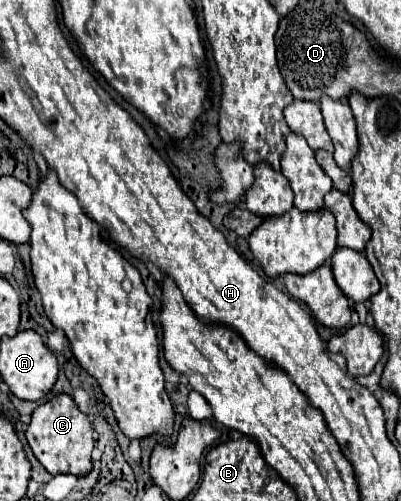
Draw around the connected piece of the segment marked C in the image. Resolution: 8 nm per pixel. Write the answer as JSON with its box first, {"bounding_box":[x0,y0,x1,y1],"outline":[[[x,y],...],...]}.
{"bounding_box":[26,393,94,475],"outline":[[[58,393],[34,409],[32,421],[26,429],[26,439],[36,459],[52,475],[58,475],[58,473],[86,475],[92,469],[90,455],[94,449],[94,429],[88,417],[78,409],[74,399],[66,393]]]}

